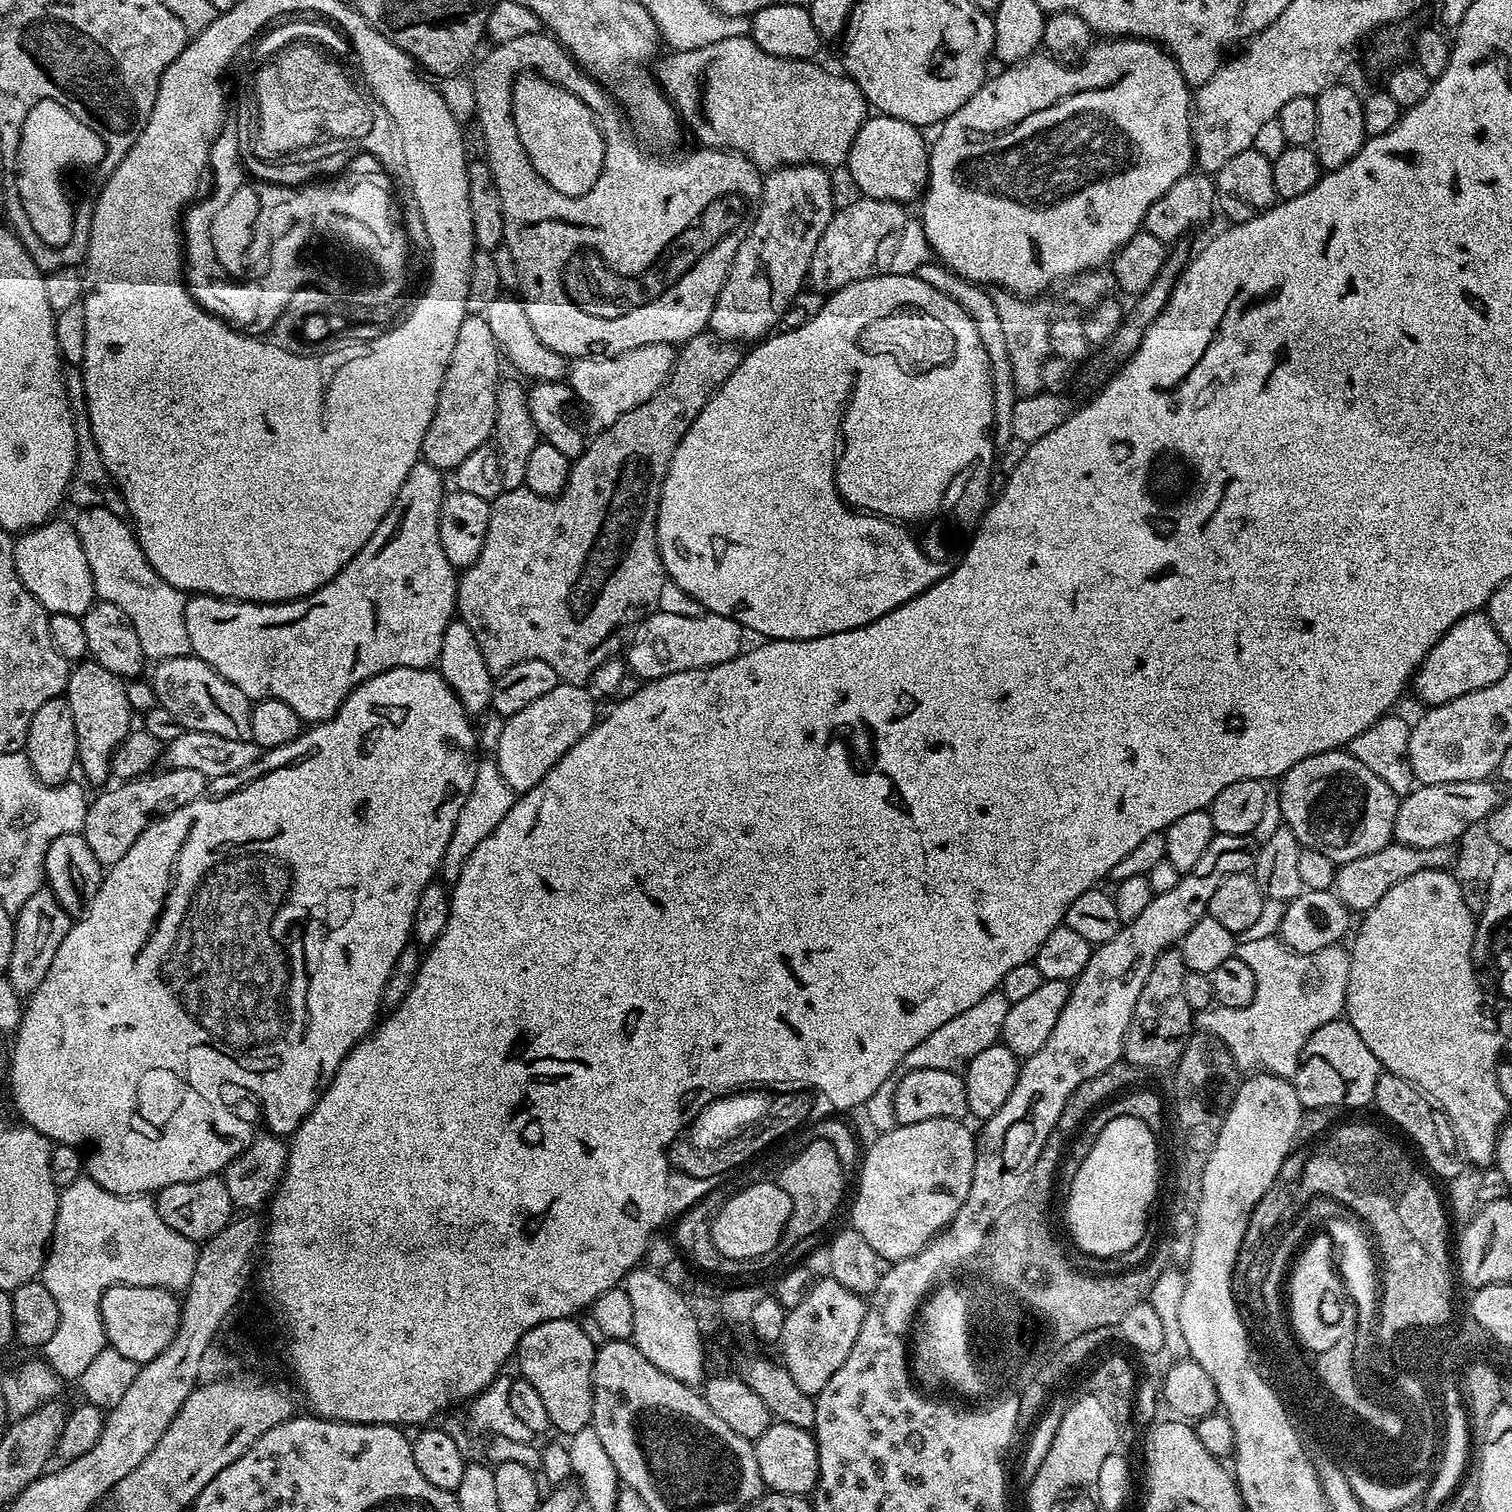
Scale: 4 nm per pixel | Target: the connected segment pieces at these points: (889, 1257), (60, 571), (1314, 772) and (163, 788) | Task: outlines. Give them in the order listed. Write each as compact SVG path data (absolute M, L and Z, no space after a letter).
M930 1118L926 1122L914 1122L913 1124L897 1124L889 1132L881 1132L875 1138L869 1148L862 1156L862 1163L858 1168L858 1177L860 1176L860 1189L856 1192L856 1201L852 1204L852 1220L851 1227L855 1228L858 1234L862 1234L862 1238L866 1238L866 1242L870 1242L870 1247L880 1255L881 1261L895 1262L905 1260L914 1254L918 1254L923 1250L925 1244L932 1239L933 1236L944 1231L958 1214L958 1210L966 1202L966 1198L970 1194L970 1186L974 1178L974 1166L976 1165L976 1136L967 1128L967 1123L951 1120L950 1118Z
M53 518L47 524L29 528L17 535L14 540L14 566L18 578L30 590L30 594L50 614L70 614L83 617L88 613L97 599L94 582L90 574L90 562L86 562L86 554L82 554L82 542L78 542L78 534L71 523L61 518Z
M1346 750L1323 752L1322 754L1314 754L1310 758L1302 758L1302 762L1298 762L1298 766L1294 766L1285 776L1279 777L1279 784L1280 815L1283 823L1296 835L1298 842L1303 847L1313 848L1322 854L1326 854L1326 858L1330 858L1338 866L1350 862L1354 858L1362 858L1366 854L1374 854L1374 850L1382 850L1387 844L1393 843L1394 818L1398 818L1398 806L1400 805L1401 797L1396 796L1394 790L1390 790L1390 786L1386 786L1386 782L1382 782L1382 778L1378 778L1378 774L1373 774L1368 767L1362 766L1362 762L1358 762L1358 758L1354 758Z
M168 768L163 771L117 783L117 788L91 797L82 834L86 838L86 846L94 850L94 858L98 858L101 866L118 863L122 854L138 842L142 830L149 828L153 820L169 816L174 810L194 802L194 798L198 798L208 787L208 779L198 774L198 770Z

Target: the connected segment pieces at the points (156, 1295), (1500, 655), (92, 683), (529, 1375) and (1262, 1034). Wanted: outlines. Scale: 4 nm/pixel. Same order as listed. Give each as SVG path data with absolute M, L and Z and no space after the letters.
M115 1284L102 1294L100 1313L108 1344L137 1366L150 1362L170 1346L180 1328L181 1301L167 1288Z
M1483 611L1466 614L1426 654L1426 658L1416 669L1414 688L1416 684L1416 696L1424 703L1424 706L1445 704L1454 698L1462 698L1462 694L1470 694L1474 690L1482 690L1502 674L1510 666L1510 650L1506 642L1498 634L1498 630L1492 625L1492 619Z
M95 662L77 663L68 674L66 699L70 714L74 714L74 730L78 734L76 759L79 771L84 771L85 778L92 784L109 779L116 747L128 737L133 727L134 713L124 685L121 677L110 674L110 670Z
M572 1318L542 1322L521 1338L518 1349L519 1375L528 1380L534 1390L538 1390L552 1428L565 1434L581 1432L589 1427L594 1410L592 1379L598 1344L597 1341L592 1341L587 1330L582 1325L575 1324L576 1322Z
M1279 935L1257 938L1255 942L1240 940L1238 954L1250 970L1254 970L1256 993L1254 1002L1245 1008L1213 1007L1207 1012L1199 1013L1198 1024L1208 1028L1207 1035L1215 1038L1233 1056L1236 1067L1240 1070L1252 1068L1256 1072L1268 1072L1271 1076L1291 1078L1296 1075L1296 1067L1300 1065L1300 1055L1314 1030L1326 1026L1326 1022L1339 1020L1345 1015L1344 999L1346 998L1346 982L1350 978L1350 952L1340 944L1331 944L1312 953L1301 956L1289 948Z

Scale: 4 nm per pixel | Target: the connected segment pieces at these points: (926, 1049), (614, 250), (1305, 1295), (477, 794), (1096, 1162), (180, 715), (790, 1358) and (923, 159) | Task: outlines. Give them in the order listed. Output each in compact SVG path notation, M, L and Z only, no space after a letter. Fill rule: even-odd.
M999 990L986 994L982 1002L977 1002L975 1006L970 1006L970 1010L962 1010L962 1014L954 1014L950 1022L945 1022L943 1026L938 1026L934 1034L922 1038L910 1054L906 1054L903 1067L909 1072L914 1070L950 1070L951 1072L960 1072L967 1069L968 1063L982 1050L986 1050L990 1045L997 1043L1002 1030L1002 1022L1006 1022L1008 1013L1008 1000Z
M533 30L531 32L521 32L507 37L505 44L500 44L497 48L492 48L484 57L481 55L475 61L470 72L470 81L473 86L474 102L476 103L475 123L480 123L480 136L484 139L483 159L487 160L490 166L490 174L494 174L494 183L498 185L498 198L502 198L502 218L504 219L504 244L508 252L512 255L512 264L516 267L516 280L520 283L519 295L524 302L526 318L530 318L530 326L534 326L534 334L542 342L550 346L558 354L565 358L588 358L593 355L617 356L626 350L634 350L638 346L650 346L651 344L671 344L673 346L683 346L690 338L694 338L698 333L708 328L708 319L714 310L714 302L722 290L722 286L728 277L730 266L734 262L734 254L738 246L742 246L742 238L750 230L754 222L756 212L760 209L760 195L764 189L761 169L755 168L745 156L740 155L735 150L725 150L719 146L715 148L697 147L697 152L688 152L685 156L672 156L669 160L663 160L660 156L651 156L648 152L643 152L638 145L632 141L633 133L626 127L622 119L622 112L608 94L607 88L601 87L592 76L588 75L571 54L560 45L560 41L551 34L543 31ZM524 69L535 69L540 72L550 82L557 84L562 90L569 91L583 101L587 102L593 113L604 112L602 118L602 131L604 135L604 161L597 181L591 189L581 196L567 196L559 193L550 186L549 182L543 180L534 166L531 165L530 158L527 157L526 150L523 149L522 142L519 141L518 130L515 129L514 118L512 117L511 92L512 83Z
M1316 1234L1300 1248L1300 1256L1295 1259L1292 1268L1296 1272L1296 1280L1292 1280L1292 1300L1296 1300L1296 1328L1300 1336L1312 1344L1312 1348L1320 1348L1322 1351L1329 1349L1332 1340L1343 1338L1344 1332L1356 1327L1356 1307L1348 1297L1344 1288L1344 1281L1340 1278L1337 1265L1334 1263L1334 1241L1327 1234Z
M481 759L476 765L474 786L458 814L458 822L454 822L454 834L450 834L450 842L446 846L442 865L442 876L445 876L443 877L445 881L454 882L458 878L466 858L470 858L478 842L482 842L482 838L490 835L498 826L498 822L502 822L506 814L510 814L510 806L516 798L517 793L513 792L506 778L502 778L502 770L498 770L495 759Z
M1129 1116L1114 1118L1098 1134L1094 1150L1086 1154L1086 1162L1075 1165L1064 1216L1068 1219L1067 1235L1073 1245L1076 1243L1081 1248L1081 1253L1086 1252L1089 1257L1119 1257L1120 1252L1130 1251L1143 1238L1148 1211L1156 1200L1156 1187L1160 1184L1156 1135L1147 1120Z
M190 655L159 661L153 668L156 669L150 675L150 683L156 695L156 703L172 712L181 729L218 734L218 738L252 739L250 714L253 701L246 694L242 694L238 686L226 682L222 674L206 666L206 662Z
M831 1278L817 1279L809 1288L806 1298L802 1298L798 1306L788 1309L786 1326L782 1326L778 1341L779 1359L802 1394L814 1398L822 1386L830 1382L834 1370L850 1358L850 1350L858 1338L858 1330L862 1330L867 1309L865 1297L846 1290L842 1282Z
M879 114L869 115L868 119L865 120L864 124L858 130L858 134L854 138L854 142L850 146L850 154L848 155L848 159L846 161L846 169L848 168L848 172L852 175L852 180L857 184L858 187L861 188L863 195L870 200L895 200L897 204L907 205L909 203L908 200L913 200L913 202L919 201L921 197L923 197L924 190L928 186L928 149L929 145L924 144L924 136L919 127L915 124L911 124L910 122L902 122L898 118L894 118L893 116L882 116Z

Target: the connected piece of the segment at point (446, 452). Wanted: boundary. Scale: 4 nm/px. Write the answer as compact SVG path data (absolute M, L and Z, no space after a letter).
M483 314L465 316L462 326L458 326L458 338L454 338L454 350L450 354L450 362L446 366L446 374L442 382L442 390L438 394L438 406L430 426L426 430L426 438L422 438L420 451L423 463L441 470L455 470L460 463L466 461L474 450L487 445L496 431L496 387L499 386L502 357L500 347L494 342L494 334L490 326L486 326Z

